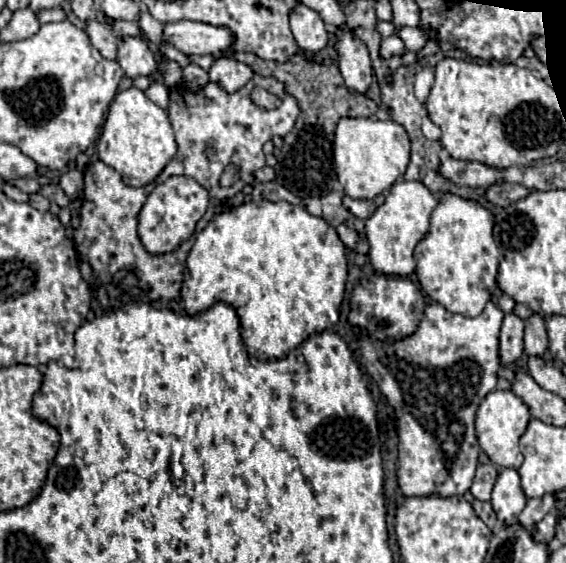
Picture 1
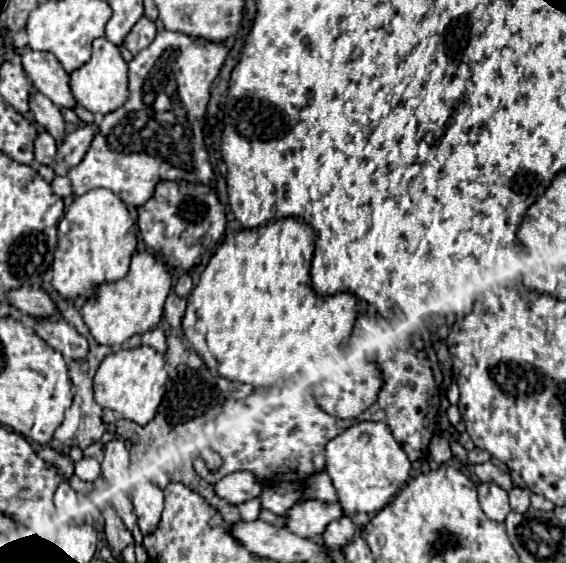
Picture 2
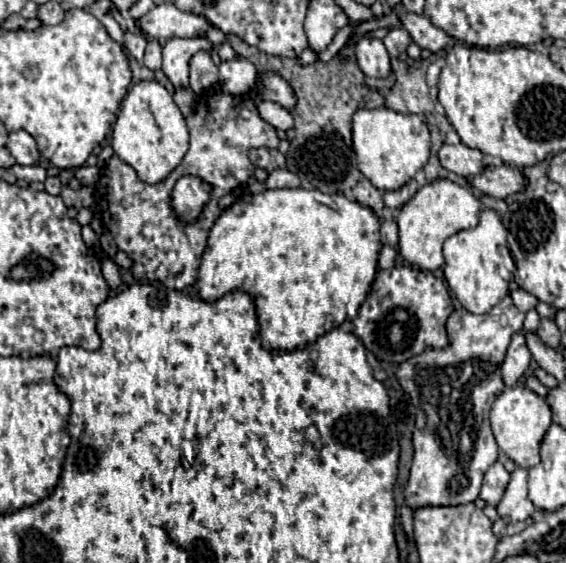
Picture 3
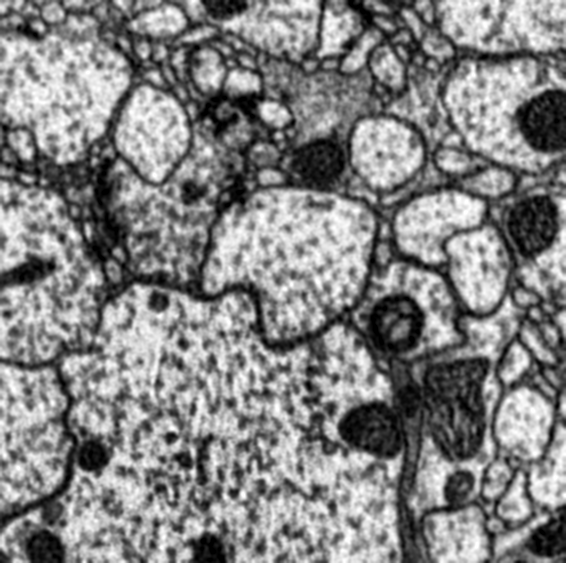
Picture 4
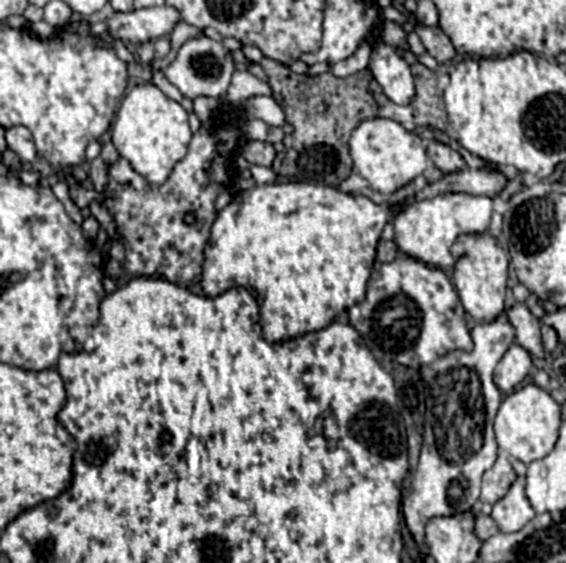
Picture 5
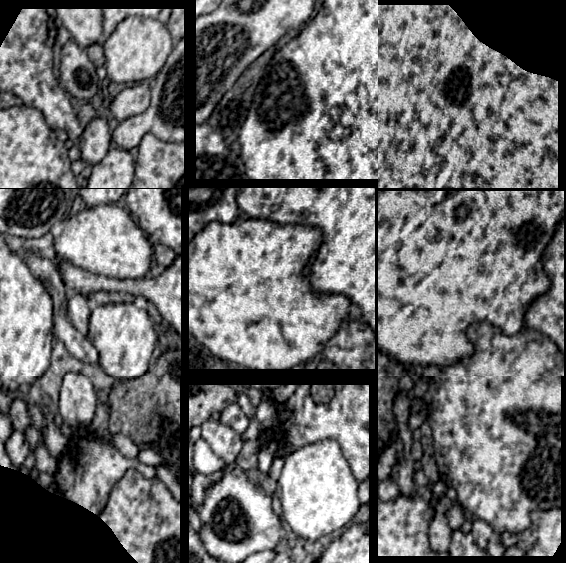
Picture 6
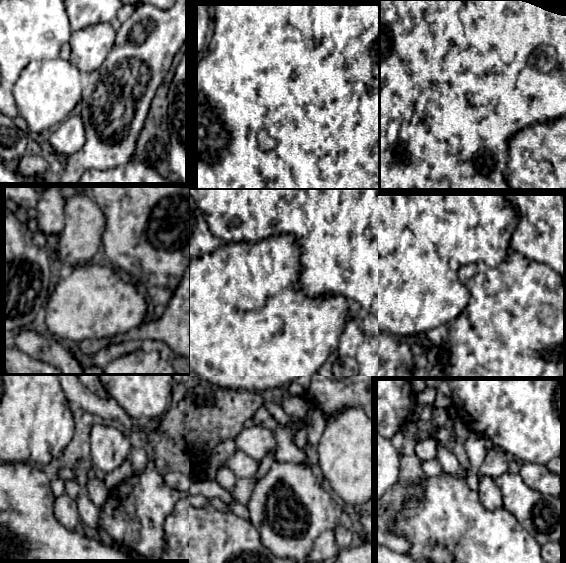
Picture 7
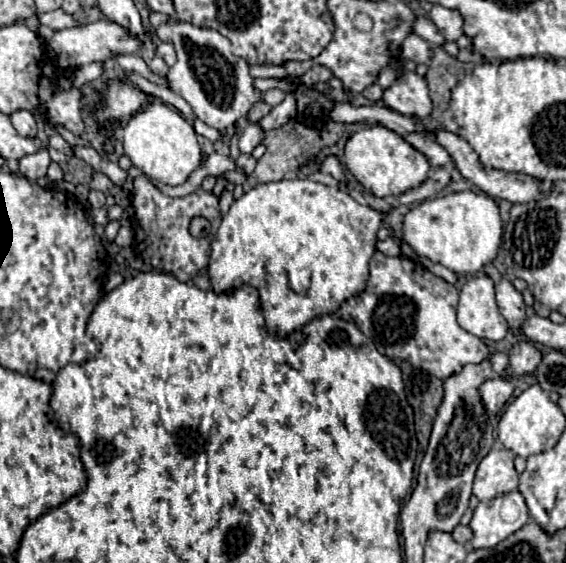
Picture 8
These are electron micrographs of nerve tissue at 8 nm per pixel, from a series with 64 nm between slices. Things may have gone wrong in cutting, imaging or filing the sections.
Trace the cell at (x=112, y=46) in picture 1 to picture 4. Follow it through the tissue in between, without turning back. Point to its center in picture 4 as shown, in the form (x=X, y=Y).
(x=142, y=49)

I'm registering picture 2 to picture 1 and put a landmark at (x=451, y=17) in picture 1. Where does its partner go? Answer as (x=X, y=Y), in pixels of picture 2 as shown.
(x=22, y=479)

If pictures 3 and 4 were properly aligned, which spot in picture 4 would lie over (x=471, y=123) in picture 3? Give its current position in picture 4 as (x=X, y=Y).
(x=476, y=129)

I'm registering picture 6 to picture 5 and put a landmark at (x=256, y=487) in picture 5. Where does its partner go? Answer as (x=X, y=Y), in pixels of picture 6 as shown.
(x=404, y=124)

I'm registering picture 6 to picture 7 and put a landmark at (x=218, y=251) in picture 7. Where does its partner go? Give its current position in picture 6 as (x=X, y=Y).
(x=238, y=223)

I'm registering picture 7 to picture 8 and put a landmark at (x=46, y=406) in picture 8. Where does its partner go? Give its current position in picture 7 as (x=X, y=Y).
(x=521, y=227)

